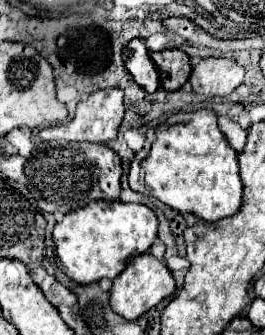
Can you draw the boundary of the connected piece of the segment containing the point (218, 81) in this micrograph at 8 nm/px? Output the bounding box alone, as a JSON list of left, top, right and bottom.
[191,58,245,96]

